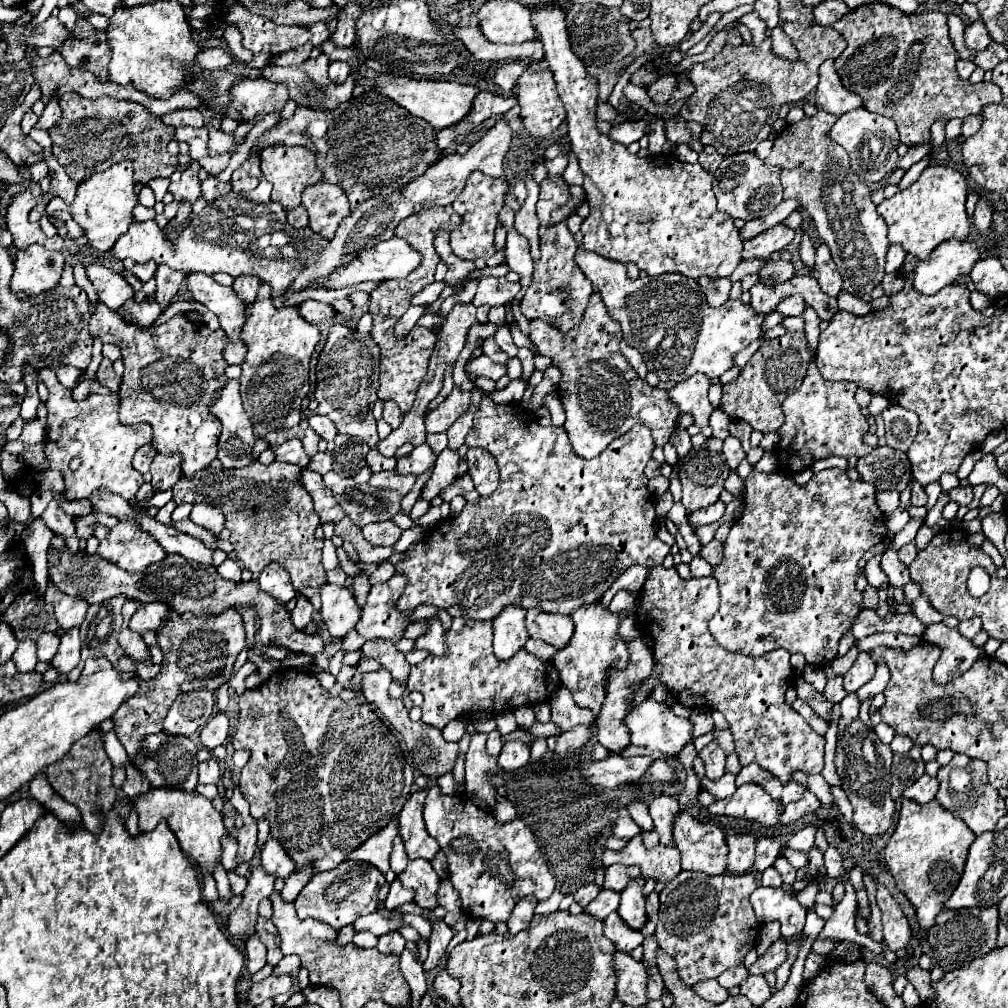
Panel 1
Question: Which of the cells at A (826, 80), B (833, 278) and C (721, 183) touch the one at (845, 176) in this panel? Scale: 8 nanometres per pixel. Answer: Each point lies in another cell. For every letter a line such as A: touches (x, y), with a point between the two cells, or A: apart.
A: touches (828, 112)
B: touches (834, 264)
C: touches (780, 175)

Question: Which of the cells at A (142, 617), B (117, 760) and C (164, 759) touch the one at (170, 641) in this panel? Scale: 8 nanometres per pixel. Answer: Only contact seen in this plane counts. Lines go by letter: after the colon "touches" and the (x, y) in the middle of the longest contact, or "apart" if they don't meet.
A: touches (166, 622)
B: touches (122, 745)
C: touches (140, 742)

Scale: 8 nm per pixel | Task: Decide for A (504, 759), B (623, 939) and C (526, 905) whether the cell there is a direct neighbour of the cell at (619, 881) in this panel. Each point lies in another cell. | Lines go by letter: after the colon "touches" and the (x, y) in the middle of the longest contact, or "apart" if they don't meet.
A: apart
B: apart
C: apart

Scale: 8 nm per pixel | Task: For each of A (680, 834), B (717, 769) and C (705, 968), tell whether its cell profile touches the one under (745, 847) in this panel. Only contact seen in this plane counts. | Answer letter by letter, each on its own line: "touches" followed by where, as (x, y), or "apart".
A: touches (727, 851)
B: apart
C: touches (737, 873)

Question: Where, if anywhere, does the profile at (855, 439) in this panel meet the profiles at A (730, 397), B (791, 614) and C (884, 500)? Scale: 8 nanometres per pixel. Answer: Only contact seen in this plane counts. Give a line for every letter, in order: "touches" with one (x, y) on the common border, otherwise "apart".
A: touches (791, 393)
B: touches (784, 473)
C: apart

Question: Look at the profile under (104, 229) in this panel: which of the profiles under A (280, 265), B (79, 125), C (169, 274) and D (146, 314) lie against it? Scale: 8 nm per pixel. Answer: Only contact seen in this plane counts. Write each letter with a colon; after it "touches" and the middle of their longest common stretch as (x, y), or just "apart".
A: touches (121, 233)
B: touches (110, 166)
C: apart
D: apart

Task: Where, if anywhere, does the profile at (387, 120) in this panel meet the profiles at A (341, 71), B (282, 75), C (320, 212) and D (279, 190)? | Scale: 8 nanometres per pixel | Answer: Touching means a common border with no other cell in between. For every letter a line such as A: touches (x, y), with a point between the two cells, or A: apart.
A: apart
B: touches (325, 108)
C: touches (343, 190)
D: touches (301, 146)

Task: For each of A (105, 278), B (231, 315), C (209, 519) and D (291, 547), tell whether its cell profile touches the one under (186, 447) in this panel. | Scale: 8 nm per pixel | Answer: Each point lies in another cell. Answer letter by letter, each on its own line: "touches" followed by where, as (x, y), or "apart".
A: touches (108, 306)
B: touches (225, 333)
C: apart
D: touches (195, 475)

